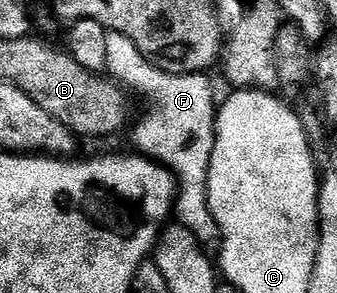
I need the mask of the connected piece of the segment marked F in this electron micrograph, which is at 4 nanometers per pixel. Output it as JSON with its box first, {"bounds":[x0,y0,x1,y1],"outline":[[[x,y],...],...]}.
{"bounds":[105,32,221,251],"outline":[[[106,32],[107,57],[105,68],[108,76],[116,81],[118,85],[134,94],[142,93],[150,101],[149,110],[141,117],[137,126],[134,124],[133,145],[138,154],[157,162],[158,165],[169,170],[173,174],[179,188],[175,202],[176,220],[187,231],[191,231],[201,241],[206,251],[217,251],[221,247],[221,232],[213,213],[209,210],[209,168],[211,167],[211,155],[217,138],[217,111],[219,101],[213,98],[213,85],[208,81],[205,73],[168,73],[159,67],[155,67],[127,39],[127,35]]]}

